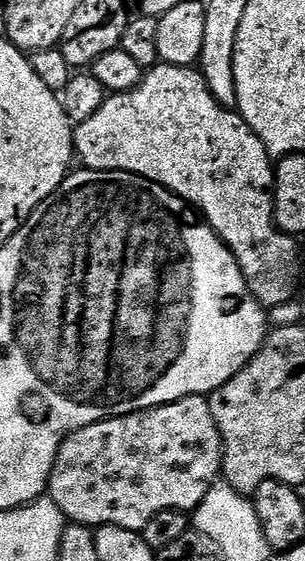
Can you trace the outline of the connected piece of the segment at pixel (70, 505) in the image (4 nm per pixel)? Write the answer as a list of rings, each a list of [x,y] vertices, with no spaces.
[[[190,395],[172,403],[162,403],[159,407],[151,407],[147,411],[135,411],[131,415],[116,415],[114,419],[102,419],[99,423],[85,425],[81,429],[64,435],[59,451],[55,454],[55,463],[47,476],[46,494],[59,507],[64,520],[79,523],[82,527],[120,527],[130,531],[142,532],[143,527],[151,518],[162,511],[178,511],[180,513],[194,512],[202,501],[212,483],[216,482],[223,466],[223,438],[219,436],[217,425],[213,421],[211,404],[202,395]]]

